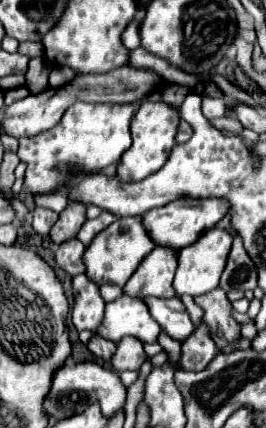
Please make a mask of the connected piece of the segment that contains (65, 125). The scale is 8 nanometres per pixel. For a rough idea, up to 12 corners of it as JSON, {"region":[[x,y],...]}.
{"region":[[77,101],[19,139],[25,189],[59,187],[59,163],[101,171],[131,147],[137,105]]}

